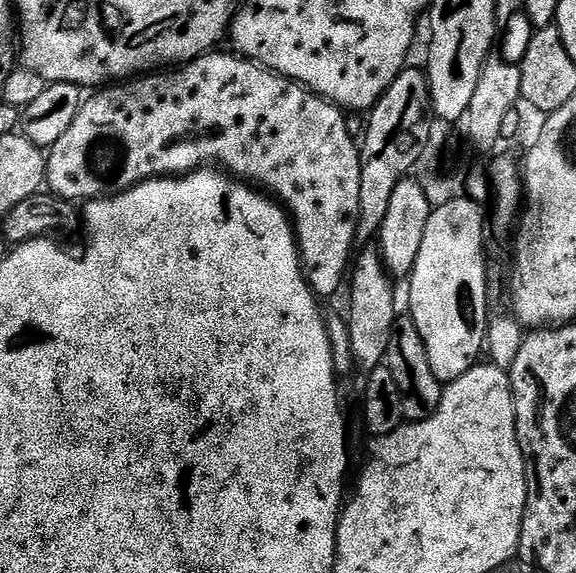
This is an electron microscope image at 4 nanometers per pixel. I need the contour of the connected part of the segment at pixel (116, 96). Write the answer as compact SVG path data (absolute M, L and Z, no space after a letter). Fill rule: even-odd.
M212 51L203 54L195 61L189 61L185 65L180 65L174 71L155 71L150 75L139 75L134 79L128 80L126 83L116 84L114 87L103 87L95 93L92 97L88 96L81 108L79 108L79 114L77 119L73 119L73 123L69 123L69 131L65 131L65 135L61 135L61 139L57 139L57 143L52 145L49 152L46 154L47 158L47 179L46 184L49 186L50 192L56 197L62 197L64 201L70 201L72 203L86 203L88 201L97 201L100 197L114 197L117 193L124 193L126 189L131 189L134 185L140 185L143 181L150 181L152 177L169 177L172 175L186 175L188 173L196 172L204 167L222 167L230 176L244 182L250 183L252 186L258 187L262 192L270 195L274 200L280 202L284 209L287 210L287 216L291 219L291 224L295 227L295 239L299 243L299 262L303 265L303 274L305 279L309 283L309 287L314 291L316 298L324 299L323 297L331 297L339 288L344 288L345 278L349 273L349 266L353 261L353 252L351 248L357 245L355 239L355 227L357 224L357 218L359 216L359 204L361 203L361 159L359 158L360 146L351 138L351 133L347 130L347 121L345 118L344 110L340 109L337 105L332 105L330 101L326 101L324 97L319 97L316 93L311 92L310 89L303 88L302 85L298 85L296 81L290 81L288 77L282 77L280 73L273 73L270 69L263 68L262 65L258 65L253 60L246 57L236 55L234 52L228 51L228 53L219 53L220 51Z

